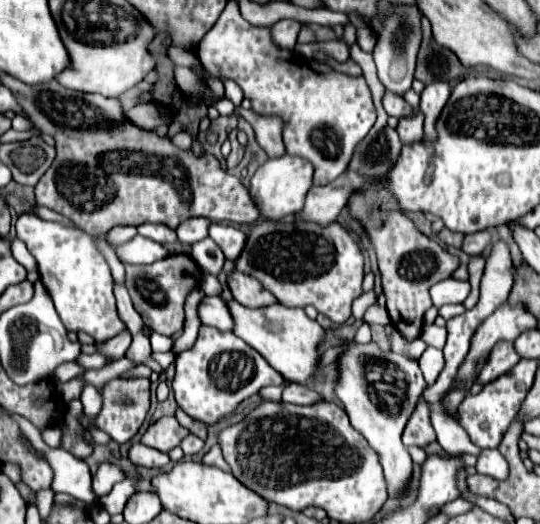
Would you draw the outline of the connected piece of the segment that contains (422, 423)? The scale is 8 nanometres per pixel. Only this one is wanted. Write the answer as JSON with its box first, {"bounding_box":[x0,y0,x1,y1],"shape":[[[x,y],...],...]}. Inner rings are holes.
{"bounding_box":[402,401,436,447],"shape":[[[426,401],[418,403],[416,411],[412,413],[412,417],[404,429],[402,441],[406,447],[410,447],[410,445],[424,447],[424,445],[436,441],[436,433],[434,433],[432,423],[430,423],[430,409],[428,409]]]}

